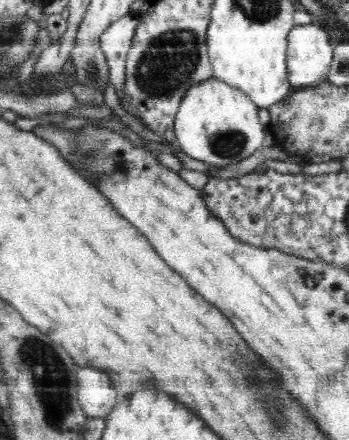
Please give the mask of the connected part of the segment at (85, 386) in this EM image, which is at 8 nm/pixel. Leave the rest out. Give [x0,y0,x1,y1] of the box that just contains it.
[76,367,115,418]

